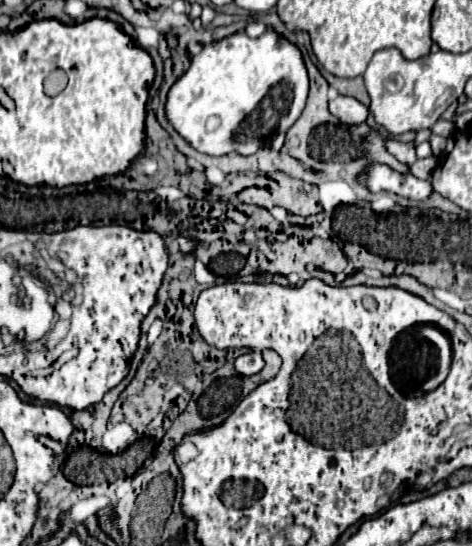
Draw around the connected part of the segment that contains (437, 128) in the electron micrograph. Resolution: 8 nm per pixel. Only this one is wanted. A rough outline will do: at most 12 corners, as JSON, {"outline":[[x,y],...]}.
{"outline":[[438,120],[432,133],[448,138],[455,125],[452,121]]}

